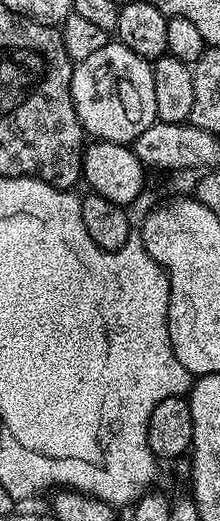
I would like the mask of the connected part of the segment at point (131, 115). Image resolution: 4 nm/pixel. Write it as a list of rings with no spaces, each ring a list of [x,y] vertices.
[[[109,42],[73,67],[72,101],[80,125],[89,137],[131,145],[142,130],[157,123],[152,64],[125,44]]]

